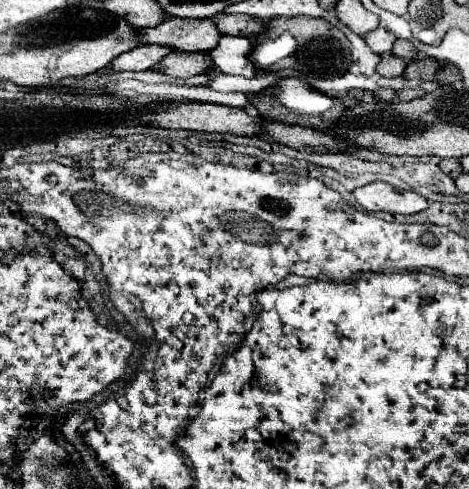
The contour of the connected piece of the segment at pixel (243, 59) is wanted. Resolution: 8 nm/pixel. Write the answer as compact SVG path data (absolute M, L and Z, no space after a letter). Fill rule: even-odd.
M224 35L216 49L210 51L214 65L228 75L242 75L246 79L256 77L258 67L254 67L250 55L252 55L254 43L248 37L232 37Z

